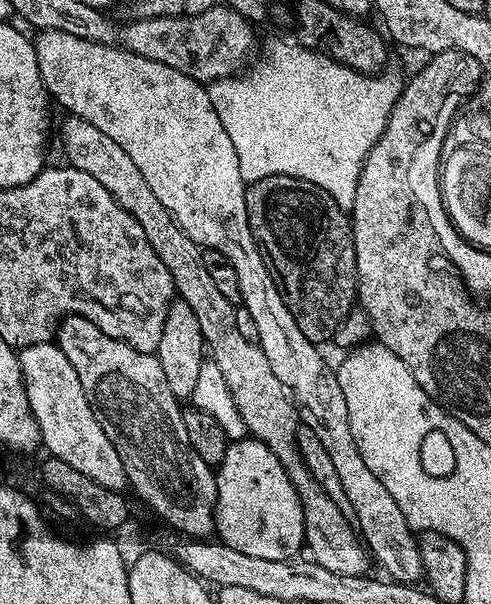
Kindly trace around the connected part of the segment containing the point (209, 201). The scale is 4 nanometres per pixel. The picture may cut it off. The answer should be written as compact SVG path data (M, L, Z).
M44 29L34 38L34 43L35 50L37 51L37 67L41 71L43 86L47 88L47 92L53 98L54 104L56 101L57 104L64 105L68 109L66 112L70 116L85 119L89 123L93 123L93 127L97 127L97 131L105 131L105 135L109 135L109 139L113 139L113 143L117 143L117 147L121 147L121 151L125 151L125 155L129 155L129 159L133 159L133 163L137 163L141 175L145 175L145 183L149 183L149 187L153 187L153 195L157 195L157 199L161 199L161 207L165 207L165 211L169 211L169 215L173 215L173 219L179 224L181 231L185 231L185 235L189 235L189 239L193 239L203 249L221 251L221 255L225 255L225 259L229 259L229 263L233 263L233 271L237 271L237 283L241 286L241 306L248 310L252 318L257 322L258 345L261 347L261 351L265 351L265 359L269 359L269 367L273 367L273 375L277 375L277 379L281 379L281 383L285 383L285 387L291 390L291 395L301 410L302 424L306 428L317 431L317 439L321 439L321 444L325 446L325 451L329 451L329 459L337 470L337 479L341 479L341 487L345 487L345 499L349 499L356 526L364 544L369 548L372 558L374 560L376 558L383 565L386 571L384 574L394 581L399 581L403 584L422 582L425 577L425 570L423 568L423 560L421 559L421 551L419 550L418 538L411 525L405 519L405 515L402 514L401 507L397 506L397 503L393 500L393 495L389 495L388 489L385 488L385 483L381 483L381 479L377 479L377 475L373 475L373 471L369 471L369 466L365 463L365 459L361 459L361 451L353 439L353 427L349 427L349 407L345 407L345 395L341 395L341 383L339 382L338 372L332 366L331 369L327 366L326 359L319 354L320 346L308 339L305 331L301 331L301 327L297 327L297 319L293 319L293 311L289 311L289 307L283 298L283 292L277 287L275 277L271 274L271 269L267 265L267 259L263 256L263 250L255 242L255 236L249 227L247 191L245 183L241 179L241 167L237 167L237 151L233 151L233 143L229 139L225 127L221 127L221 119L217 119L217 111L213 111L213 103L209 103L207 85L202 81L195 81L181 71L173 71L173 67L169 67L165 63L157 63L153 59L145 59L141 55L128 53L127 50L114 45L93 43L89 39L81 39L77 35L69 35L65 31Z

